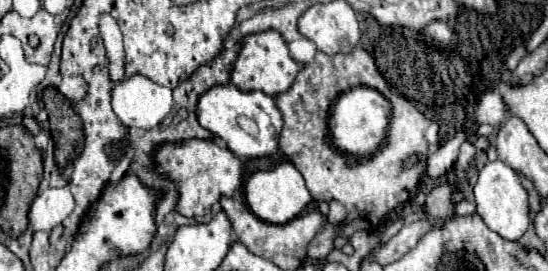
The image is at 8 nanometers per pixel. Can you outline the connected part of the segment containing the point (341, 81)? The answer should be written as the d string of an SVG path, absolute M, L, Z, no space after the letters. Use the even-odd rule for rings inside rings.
M355 46L349 54L335 56L317 50L313 62L299 70L293 86L287 92L277 94L275 102L285 122L279 150L303 174L307 190L315 200L339 200L347 208L347 216L339 226L339 236L351 238L351 234L357 230L379 228L383 218L393 208L411 200L417 192L421 172L427 164L427 140L423 130L427 128L429 120L403 96L393 94L391 88L387 88L385 78L375 66L375 60L361 46ZM353 86L371 86L393 104L387 126L387 140L373 156L365 160L353 160L345 152L331 146L329 140L327 118L331 102Z

